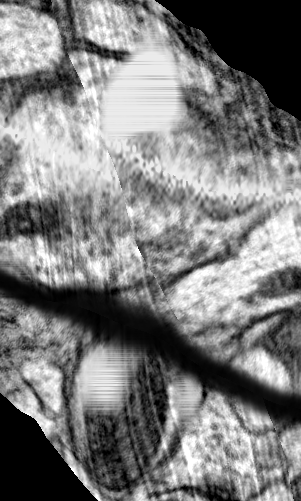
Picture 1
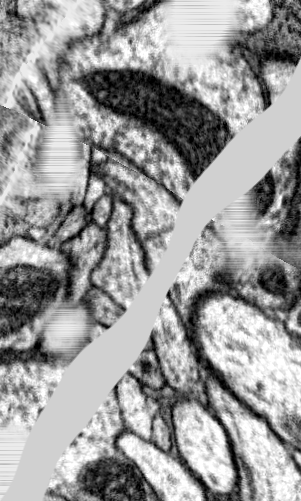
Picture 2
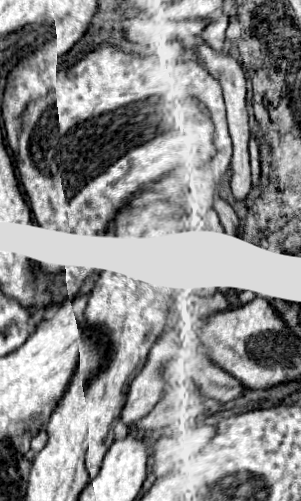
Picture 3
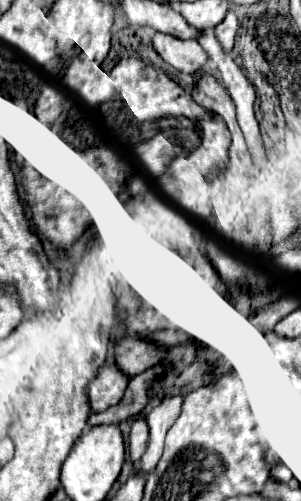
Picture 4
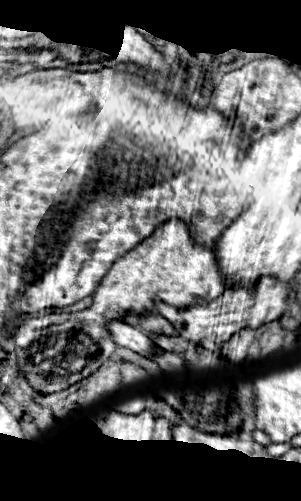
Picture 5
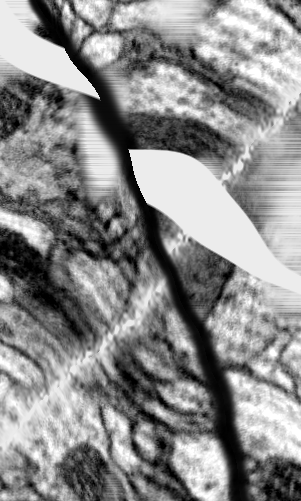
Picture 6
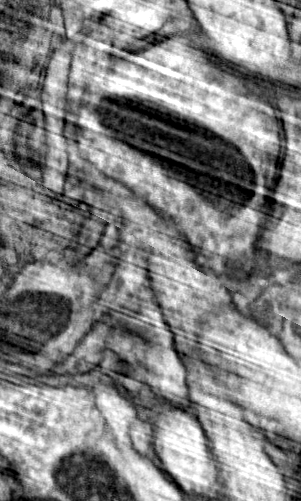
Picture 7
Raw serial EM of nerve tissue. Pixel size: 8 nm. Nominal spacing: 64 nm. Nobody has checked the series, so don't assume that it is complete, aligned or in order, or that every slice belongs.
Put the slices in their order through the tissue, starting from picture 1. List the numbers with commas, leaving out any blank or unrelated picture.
1, 5, 2, 7, 3, 4, 6

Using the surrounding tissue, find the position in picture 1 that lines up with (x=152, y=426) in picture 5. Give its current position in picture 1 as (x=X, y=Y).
(x=58, y=434)

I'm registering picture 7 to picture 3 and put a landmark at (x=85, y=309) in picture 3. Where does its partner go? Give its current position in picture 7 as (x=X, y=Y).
(x=233, y=304)

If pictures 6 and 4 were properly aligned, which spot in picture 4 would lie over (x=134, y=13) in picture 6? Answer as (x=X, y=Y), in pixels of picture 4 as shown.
(x=153, y=13)

